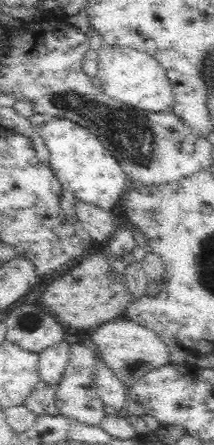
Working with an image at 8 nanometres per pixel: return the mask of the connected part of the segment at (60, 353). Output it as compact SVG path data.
M68 341L49 346L39 352L39 379L56 388L67 367L70 344Z

